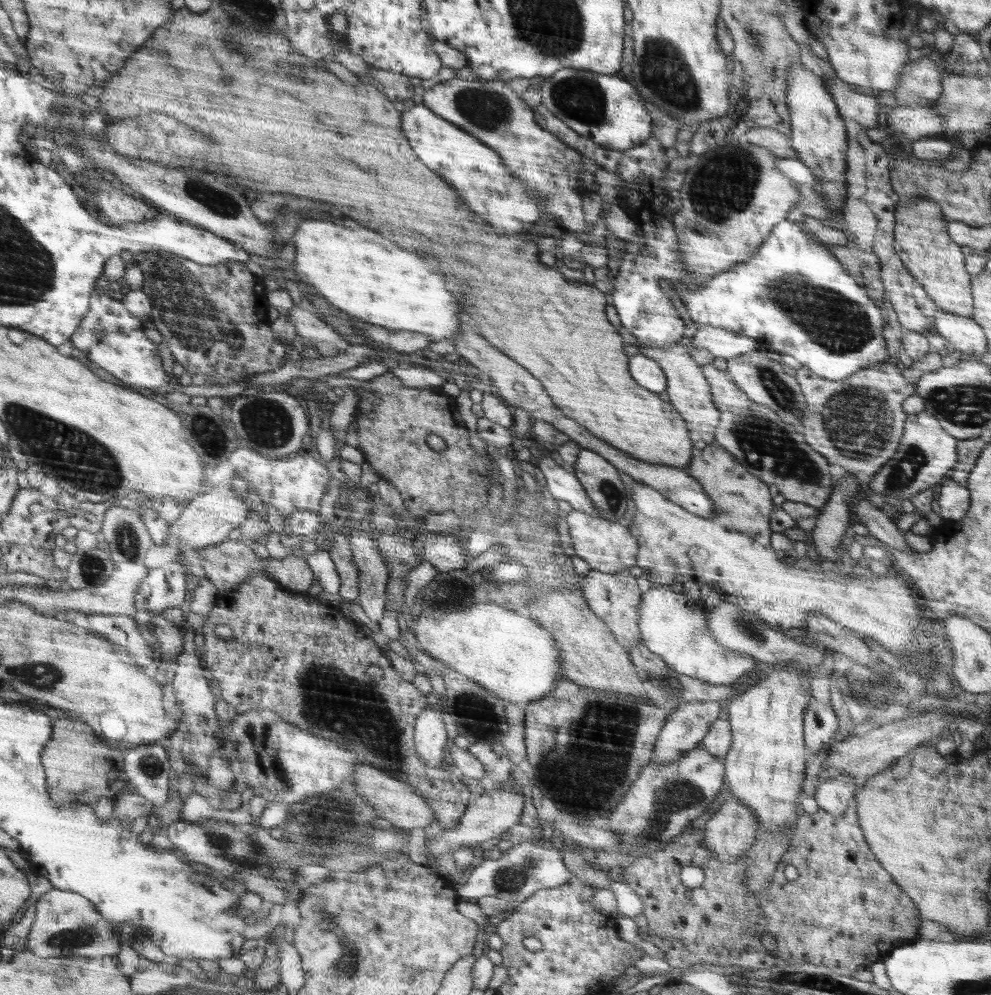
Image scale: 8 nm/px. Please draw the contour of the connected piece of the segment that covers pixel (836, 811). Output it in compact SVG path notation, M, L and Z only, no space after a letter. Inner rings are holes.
M850 775L826 777L826 780L816 789L813 797L819 808L832 814L834 818L840 818L844 816L850 802L854 800L853 796L857 788L854 777Z

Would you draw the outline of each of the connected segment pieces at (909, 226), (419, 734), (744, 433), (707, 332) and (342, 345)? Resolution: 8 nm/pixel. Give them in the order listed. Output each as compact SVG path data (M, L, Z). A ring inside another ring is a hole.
M919 195L916 201L899 202L895 208L895 222L894 251L908 272L924 287L938 308L958 316L972 318L974 303L973 294L970 294L971 276L968 276L964 270L964 256L960 252L960 246L950 238L949 232L946 232L946 220L942 218L938 204L920 199Z
M431 706L422 712L417 718L413 741L416 752L426 766L442 768L444 749L448 747L448 736L440 709Z
M713 364L701 366L702 372L712 387L712 399L717 406L721 420L717 426L716 445L726 449L752 476L767 485L774 484L786 501L800 502L806 506L822 509L829 500L830 490L836 484L830 474L830 462L825 455L815 451L805 441L804 435L786 423L767 406L754 402L733 380L728 371L723 372Z
M701 325L691 343L698 350L709 350L716 358L730 359L748 352L760 351L755 338L708 325Z
M294 305L290 309L290 313L288 313L288 320L294 324L297 334L304 337L304 340L312 339L315 342L335 344L341 352L351 345L343 338L340 338L340 335L333 328L324 324L320 318L316 318L314 314L310 314L302 306Z

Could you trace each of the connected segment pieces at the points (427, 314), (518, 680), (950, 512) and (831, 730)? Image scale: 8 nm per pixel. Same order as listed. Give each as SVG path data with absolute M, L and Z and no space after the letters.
M326 220L301 222L294 234L294 247L296 247L293 269L295 271L292 270L291 273L298 275L302 289L307 289L307 292L308 290L318 292L330 304L336 302L336 308L344 310L346 314L392 330L407 330L428 335L432 344L442 338L454 338L459 333L460 304L452 296L452 292L446 290L446 282L438 268L434 266L434 260L426 262L416 254L412 252L408 254L406 250L398 248L394 242L380 244L374 236L362 238L356 230Z
M475 604L470 606L470 608L465 606L461 609L454 609L453 611L448 609L446 609L446 611L442 611L431 606L430 608L422 609L420 615L415 621L412 622L410 627L412 630L412 640L425 653L429 654L429 656L436 661L439 667L445 665L448 669L456 670L456 672L467 676L470 681L473 680L474 682L480 684L480 686L484 686L484 688L487 688L489 691L497 694L499 698L506 700L507 703L526 705L530 702L536 702L540 700L540 698L544 698L550 691L555 689L554 685L557 684L558 679L566 677L560 676L558 650L556 650L556 646L554 646L554 640L552 640L550 633L546 629L542 628L535 620L530 620L530 618L526 618L526 616L520 616L520 614L512 612L512 610L506 610L506 608L498 606L498 604Z
M948 478L940 490L940 519L959 521L967 514L972 506L972 494L968 487Z
M815 698L810 701L802 718L806 746L810 748L812 756L818 750L822 750L826 744L830 744L830 738L835 740L836 732L840 730L838 720L832 712L832 705L818 702Z

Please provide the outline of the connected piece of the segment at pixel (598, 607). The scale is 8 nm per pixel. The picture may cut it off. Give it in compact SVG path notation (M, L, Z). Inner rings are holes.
M590 569L586 574L586 583L584 584L584 598L587 605L598 618L601 618L613 634L617 641L631 649L642 643L641 634L638 630L639 604L642 591L636 584L636 579L629 571L622 571L614 574L606 574L597 570Z

